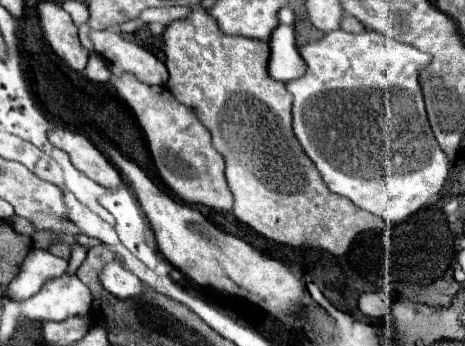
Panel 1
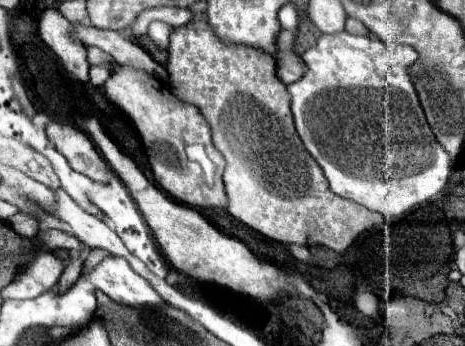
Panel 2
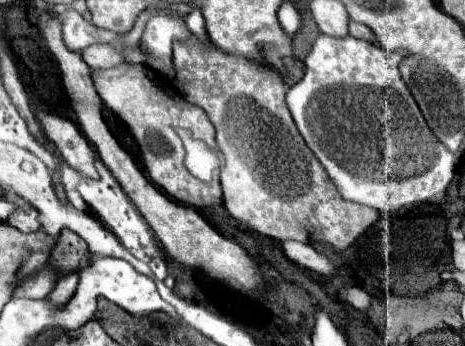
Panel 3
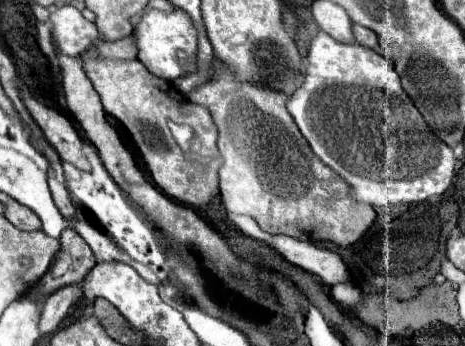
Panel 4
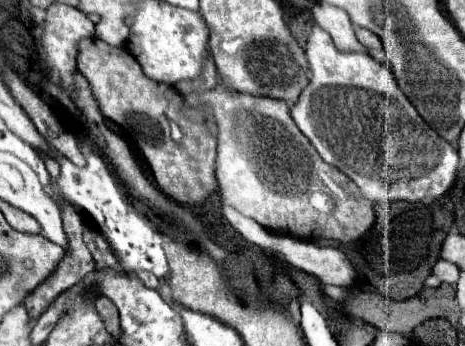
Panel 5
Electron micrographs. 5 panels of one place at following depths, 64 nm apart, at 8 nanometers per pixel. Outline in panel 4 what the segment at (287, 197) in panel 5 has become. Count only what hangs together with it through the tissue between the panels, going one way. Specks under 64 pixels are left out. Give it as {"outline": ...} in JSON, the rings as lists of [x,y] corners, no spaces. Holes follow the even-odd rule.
{"outline":[[[214,62],[214,78],[190,92],[188,100],[206,106],[218,126],[218,150],[222,158],[220,196],[228,212],[252,216],[258,226],[270,234],[298,236],[298,232],[304,232],[308,238],[314,234],[314,240],[330,240],[340,246],[354,244],[372,226],[376,218],[374,208],[352,200],[348,184],[344,184],[344,180],[340,180],[340,176],[336,176],[332,168],[312,152],[310,144],[300,136],[294,118],[286,110],[286,94],[250,82],[236,82],[228,68]]]}

